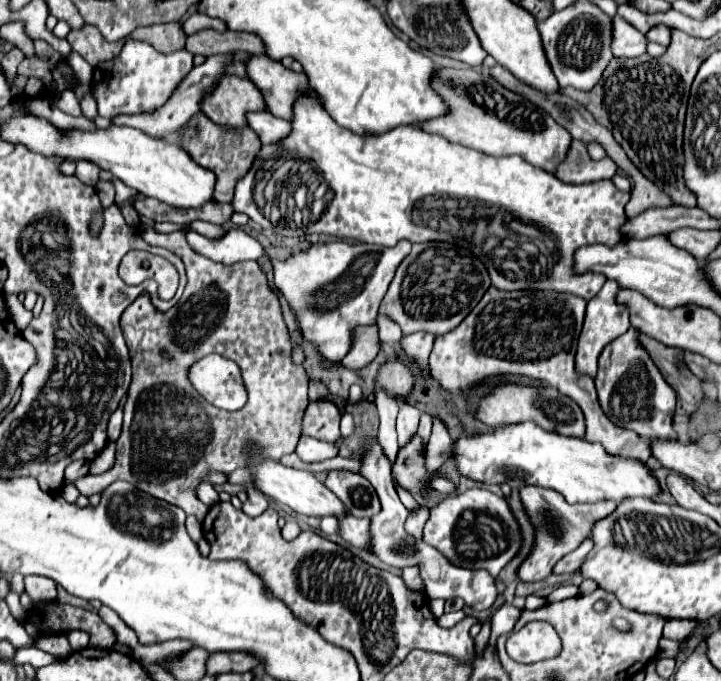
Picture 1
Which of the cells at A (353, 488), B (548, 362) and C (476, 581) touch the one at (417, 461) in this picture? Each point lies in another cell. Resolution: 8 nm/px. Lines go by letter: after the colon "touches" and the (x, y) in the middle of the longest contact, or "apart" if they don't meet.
A: apart
B: apart
C: touches (391, 474)

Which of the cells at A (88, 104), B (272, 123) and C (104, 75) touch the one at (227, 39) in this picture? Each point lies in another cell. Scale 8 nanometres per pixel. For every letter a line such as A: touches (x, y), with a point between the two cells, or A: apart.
A: apart
B: apart
C: touches (188, 51)

